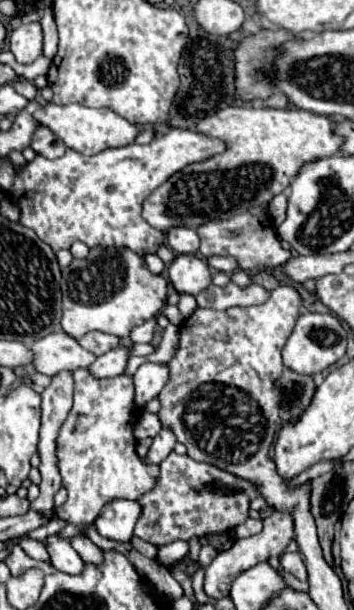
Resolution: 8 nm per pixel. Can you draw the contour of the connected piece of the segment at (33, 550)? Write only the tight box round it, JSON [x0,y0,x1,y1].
[19,539,51,563]

